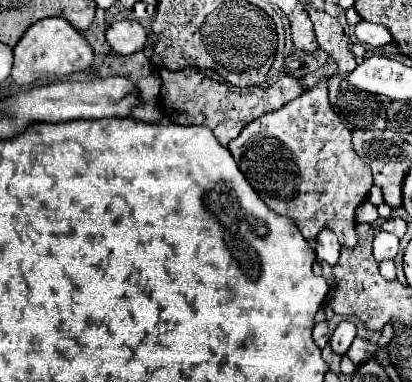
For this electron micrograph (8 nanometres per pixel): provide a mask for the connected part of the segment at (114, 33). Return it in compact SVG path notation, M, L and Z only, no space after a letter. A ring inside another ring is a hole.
M117 21L105 31L107 43L113 47L117 55L133 55L137 51L143 51L147 43L147 33L137 21Z

